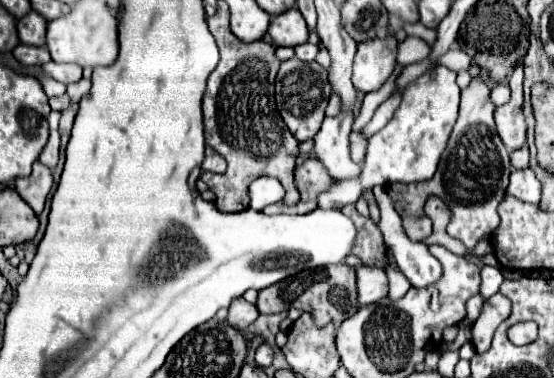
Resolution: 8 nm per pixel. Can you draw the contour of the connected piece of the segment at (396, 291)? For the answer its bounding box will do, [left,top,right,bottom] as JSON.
[384,253,412,297]

